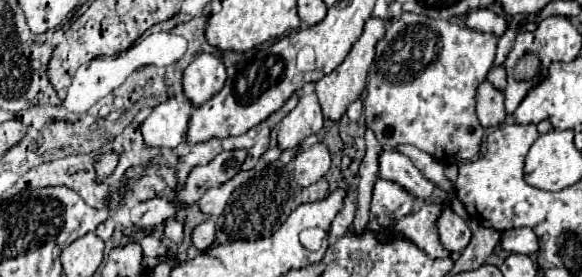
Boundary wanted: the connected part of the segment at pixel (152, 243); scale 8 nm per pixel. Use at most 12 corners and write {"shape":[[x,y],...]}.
{"shape":[[155,236],[141,240],[143,254],[147,258],[157,258],[165,252],[161,240]]}

